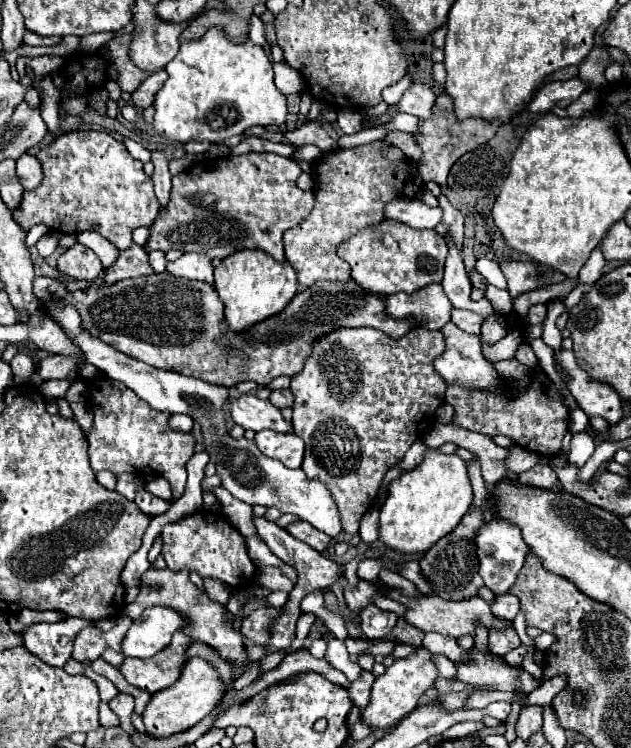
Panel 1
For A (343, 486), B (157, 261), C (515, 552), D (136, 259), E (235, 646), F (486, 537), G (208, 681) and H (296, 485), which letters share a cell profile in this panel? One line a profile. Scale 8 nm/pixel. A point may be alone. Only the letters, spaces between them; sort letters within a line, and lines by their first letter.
A
B
C F
D
E
G
H

